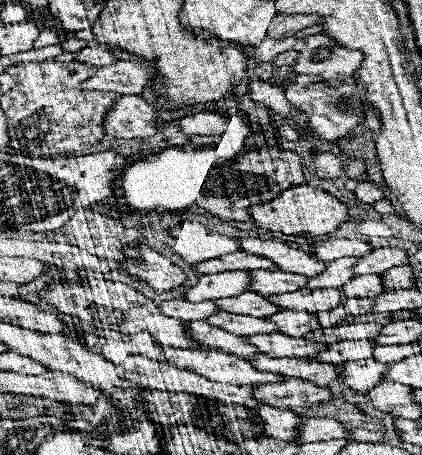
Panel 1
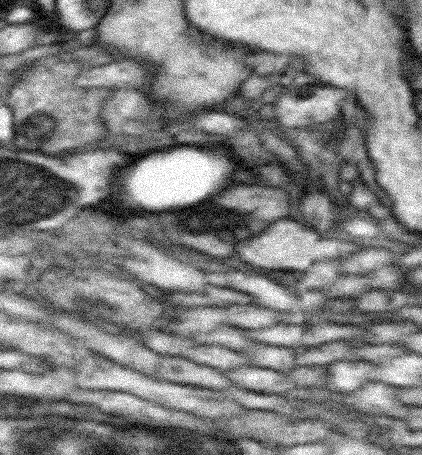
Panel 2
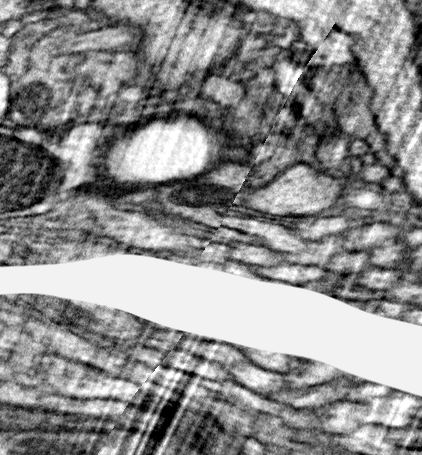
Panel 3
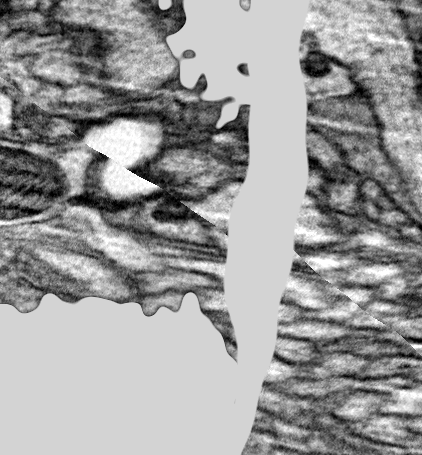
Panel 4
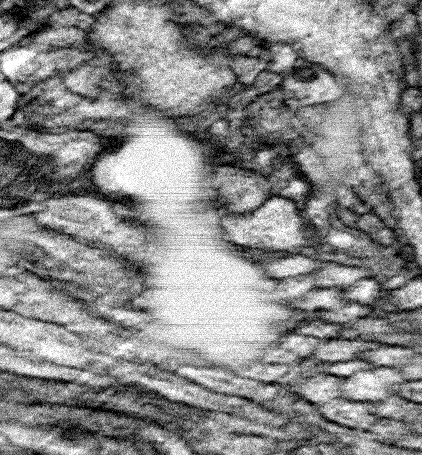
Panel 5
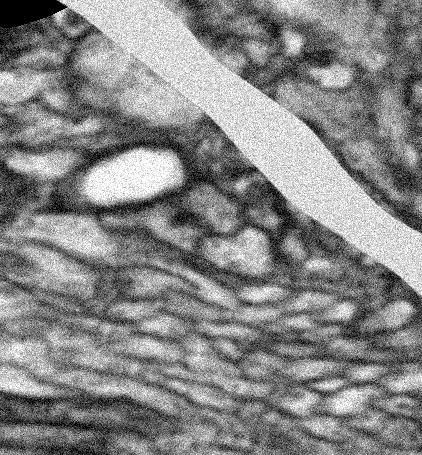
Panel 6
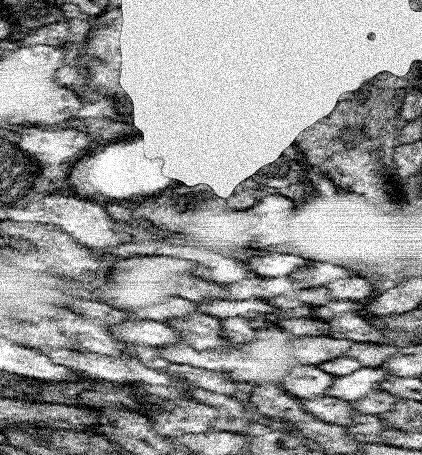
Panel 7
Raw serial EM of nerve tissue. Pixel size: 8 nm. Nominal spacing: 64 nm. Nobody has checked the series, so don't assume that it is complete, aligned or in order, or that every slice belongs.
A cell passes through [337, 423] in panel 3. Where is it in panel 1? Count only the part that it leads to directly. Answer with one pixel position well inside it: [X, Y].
[360, 377]

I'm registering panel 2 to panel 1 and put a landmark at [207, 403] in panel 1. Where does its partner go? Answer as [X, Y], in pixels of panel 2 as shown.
[195, 439]

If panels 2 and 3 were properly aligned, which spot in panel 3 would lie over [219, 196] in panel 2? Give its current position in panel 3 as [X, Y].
[216, 174]

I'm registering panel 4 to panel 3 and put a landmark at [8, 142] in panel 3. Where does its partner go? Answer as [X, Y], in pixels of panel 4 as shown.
[19, 155]

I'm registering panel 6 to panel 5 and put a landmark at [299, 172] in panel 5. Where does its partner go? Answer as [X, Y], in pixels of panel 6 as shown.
[274, 203]

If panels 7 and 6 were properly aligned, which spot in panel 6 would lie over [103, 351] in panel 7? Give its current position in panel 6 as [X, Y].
[91, 366]

